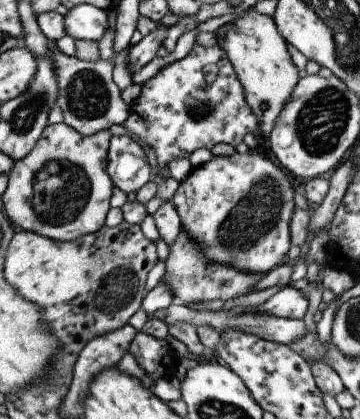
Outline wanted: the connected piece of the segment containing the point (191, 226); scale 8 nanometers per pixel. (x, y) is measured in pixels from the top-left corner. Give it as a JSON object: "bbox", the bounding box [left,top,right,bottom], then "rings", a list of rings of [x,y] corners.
{"bbox":[173,149,295,274],"rings":[[[249,149],[246,153],[235,152],[230,156],[212,156],[209,162],[195,167],[180,182],[173,204],[179,213],[182,230],[199,245],[210,262],[232,264],[237,270],[260,274],[269,272],[287,261],[291,246],[290,222],[295,212],[295,185],[288,180],[288,172],[276,166],[270,158]]]}

